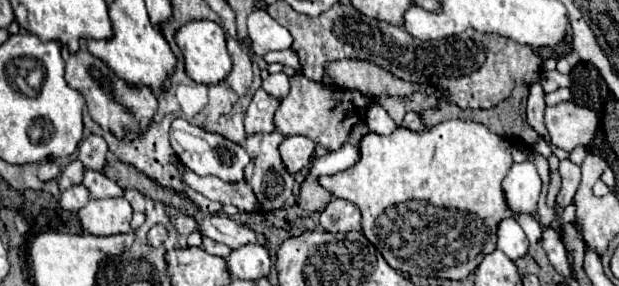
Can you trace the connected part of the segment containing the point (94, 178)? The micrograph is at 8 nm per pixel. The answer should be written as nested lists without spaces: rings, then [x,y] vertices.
[[[85,170],[83,186],[87,186],[93,198],[111,198],[123,194],[123,190],[113,180],[109,180],[103,172],[97,170]]]

